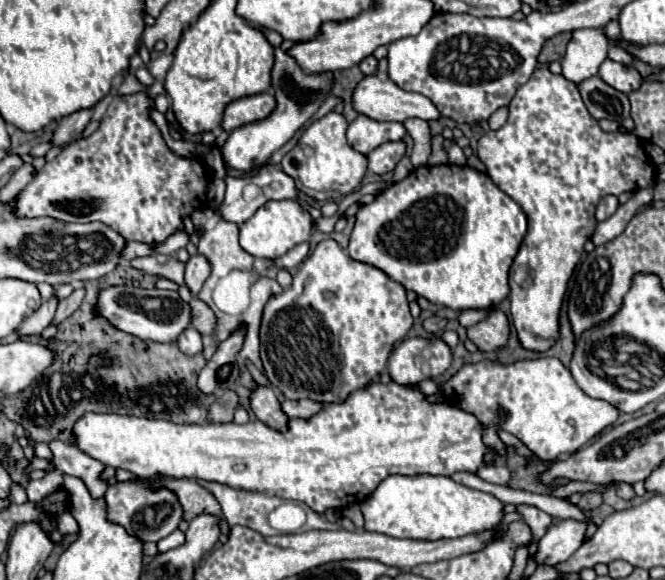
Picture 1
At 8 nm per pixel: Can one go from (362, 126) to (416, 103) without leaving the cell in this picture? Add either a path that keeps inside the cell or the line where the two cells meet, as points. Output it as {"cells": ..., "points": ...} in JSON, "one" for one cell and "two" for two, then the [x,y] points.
{"cells":"two","points":[[359,114],[367,115],[367,117],[371,117],[371,119],[375,119],[375,121],[403,123]]}

